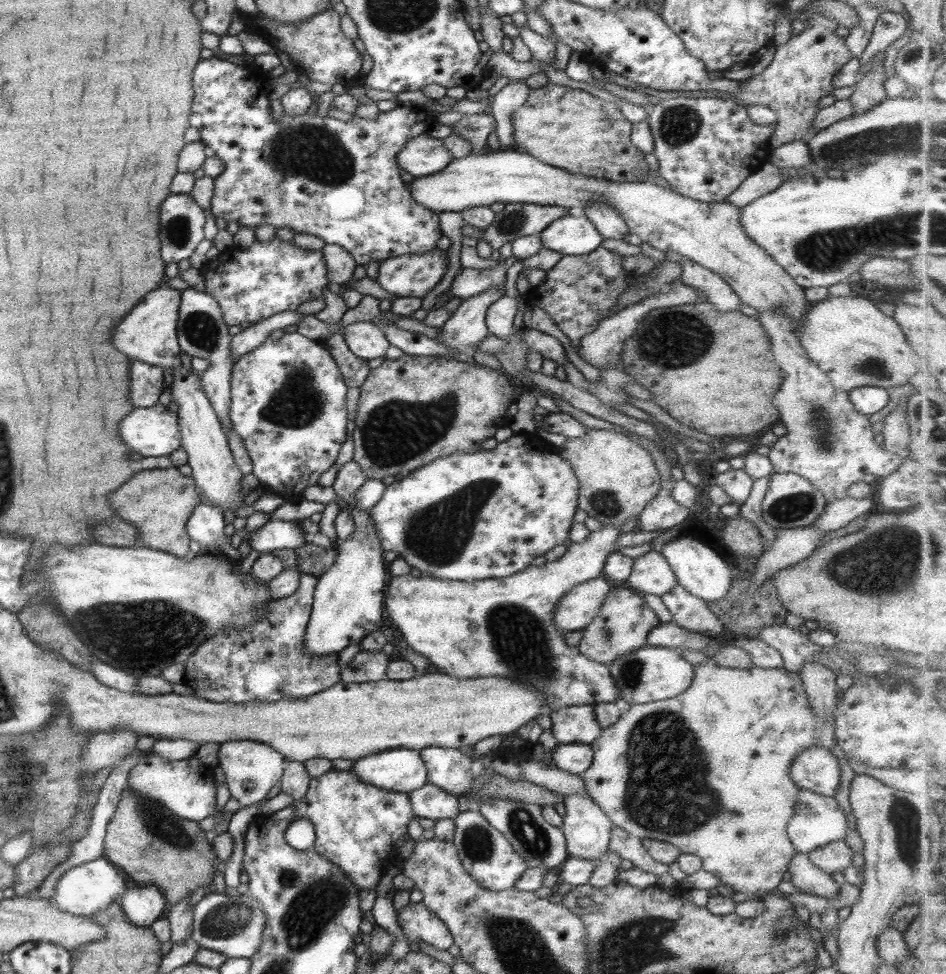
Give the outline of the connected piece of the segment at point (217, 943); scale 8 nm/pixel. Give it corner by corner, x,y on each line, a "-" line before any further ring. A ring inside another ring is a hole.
208,893
192,908
190,939
198,948
213,950
226,958
249,958
258,948
263,925
261,907
250,894
230,896

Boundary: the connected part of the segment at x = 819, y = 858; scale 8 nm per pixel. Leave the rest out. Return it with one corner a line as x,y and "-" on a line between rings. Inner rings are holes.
843,839
820,846
807,854
811,864
829,875
833,873
843,874
845,868
852,866
853,855
854,852

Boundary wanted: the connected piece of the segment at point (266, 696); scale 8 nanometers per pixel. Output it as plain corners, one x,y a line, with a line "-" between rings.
301,574
297,590
270,602
266,614
249,626
222,630
202,642
183,662
183,684
196,696
219,704
306,698
337,684
340,675
336,653
312,658
303,646
317,579

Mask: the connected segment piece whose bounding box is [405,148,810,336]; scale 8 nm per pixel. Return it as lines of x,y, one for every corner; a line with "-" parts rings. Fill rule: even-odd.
505,149
490,150
480,155
467,155
451,159
447,166
439,172
422,177
413,177
411,182
405,184
412,200
425,208
439,212
461,212
472,206
488,207
493,202
503,204
529,203
546,207
561,207
584,209
589,203
601,201
611,205
617,214
625,221
628,232
636,234
643,243
660,250
661,253
673,252
689,258
691,262
699,264
702,268
719,276
731,291
739,297
743,305
750,306
757,314
769,307
783,307
784,314
791,321
791,329
795,335
803,331
803,318
810,306
805,299
804,290
795,285
795,282
771,259
763,249
759,248
752,240
745,236
739,224
740,208
728,202
699,202
692,198
685,198
674,190
661,188
654,183
646,182
610,182
597,180
591,176
573,174
566,170
549,166
539,159
533,158
523,150

